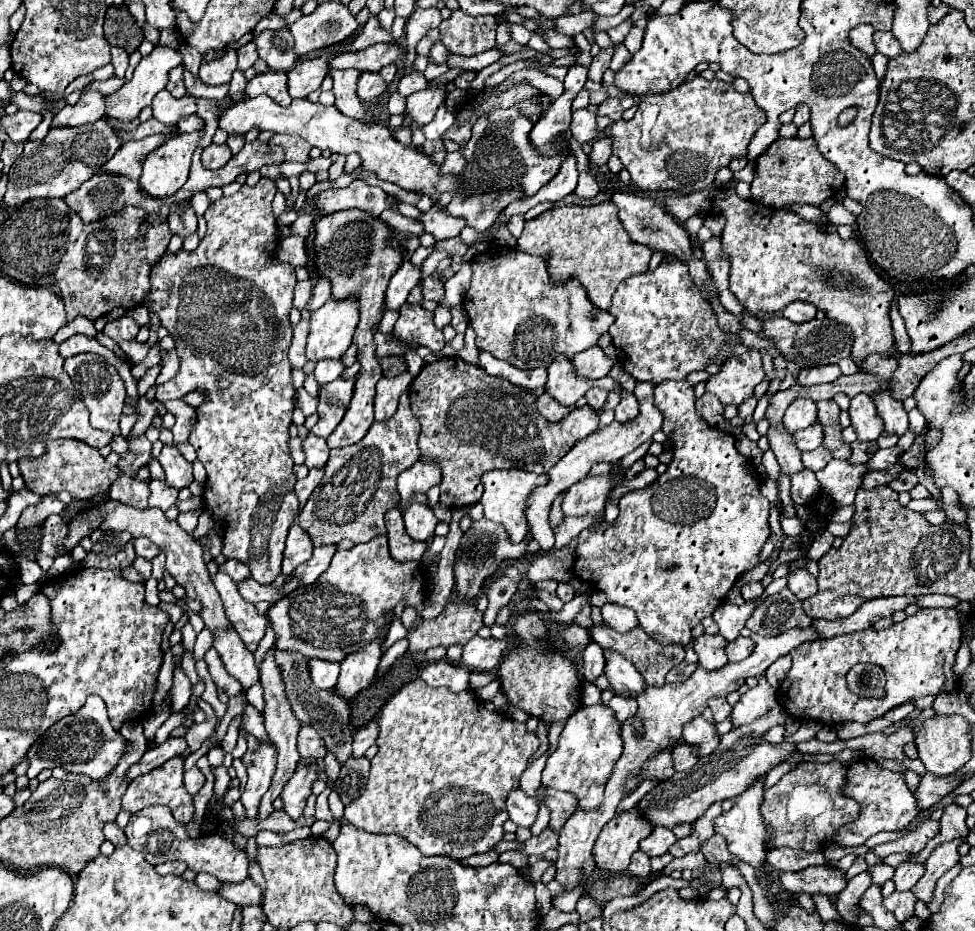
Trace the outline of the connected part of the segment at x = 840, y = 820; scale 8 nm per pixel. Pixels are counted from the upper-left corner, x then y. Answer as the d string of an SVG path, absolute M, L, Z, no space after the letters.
M801 762L791 772L787 772L775 786L765 790L765 802L761 806L761 814L765 824L773 826L771 842L789 848L801 848L807 852L817 850L819 846L831 844L835 832L853 822L859 814L857 802L845 798L843 784L845 784L847 768L841 762Z

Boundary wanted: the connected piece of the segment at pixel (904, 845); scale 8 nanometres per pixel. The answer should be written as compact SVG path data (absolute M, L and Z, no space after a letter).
M925 820L913 832L901 836L899 840L893 840L893 842L887 842L887 844L879 844L873 850L875 850L875 854L879 858L885 858L885 856L897 854L897 852L901 852L901 854L917 854L917 852L921 852L927 846L927 842L931 838L937 836L937 832L939 832L939 822L937 820Z

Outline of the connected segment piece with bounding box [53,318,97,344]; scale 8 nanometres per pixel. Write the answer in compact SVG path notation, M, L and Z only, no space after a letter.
M77 318L73 324L67 324L67 326L63 326L55 336L53 336L53 342L55 344L61 344L61 342L65 342L67 338L71 338L71 336L75 336L75 334L83 334L83 336L95 336L97 334L97 330L95 330L95 326L93 326L93 322L91 320L87 320L87 318Z

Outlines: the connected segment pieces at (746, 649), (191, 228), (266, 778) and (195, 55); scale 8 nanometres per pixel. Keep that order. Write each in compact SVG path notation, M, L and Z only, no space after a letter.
M743 636L735 638L735 640L729 642L727 648L725 648L729 662L741 662L741 660L745 660L745 658L753 652L753 646L755 646L755 644L753 644L751 638L743 638Z
M185 202L173 204L169 208L167 222L169 222L171 232L179 234L181 238L185 238L185 236L189 236L189 234L193 234L197 230L197 216L195 216L195 212L193 212L189 202L187 204Z
M261 742L257 752L247 752L243 764L247 766L249 780L245 784L245 796L241 796L241 804L245 806L245 818L257 818L261 796L269 790L271 776L275 772L277 750L273 744Z
M185 42L180 44L179 51L183 55L182 65L184 68L189 70L194 76L198 76L202 54L196 48L185 44Z

